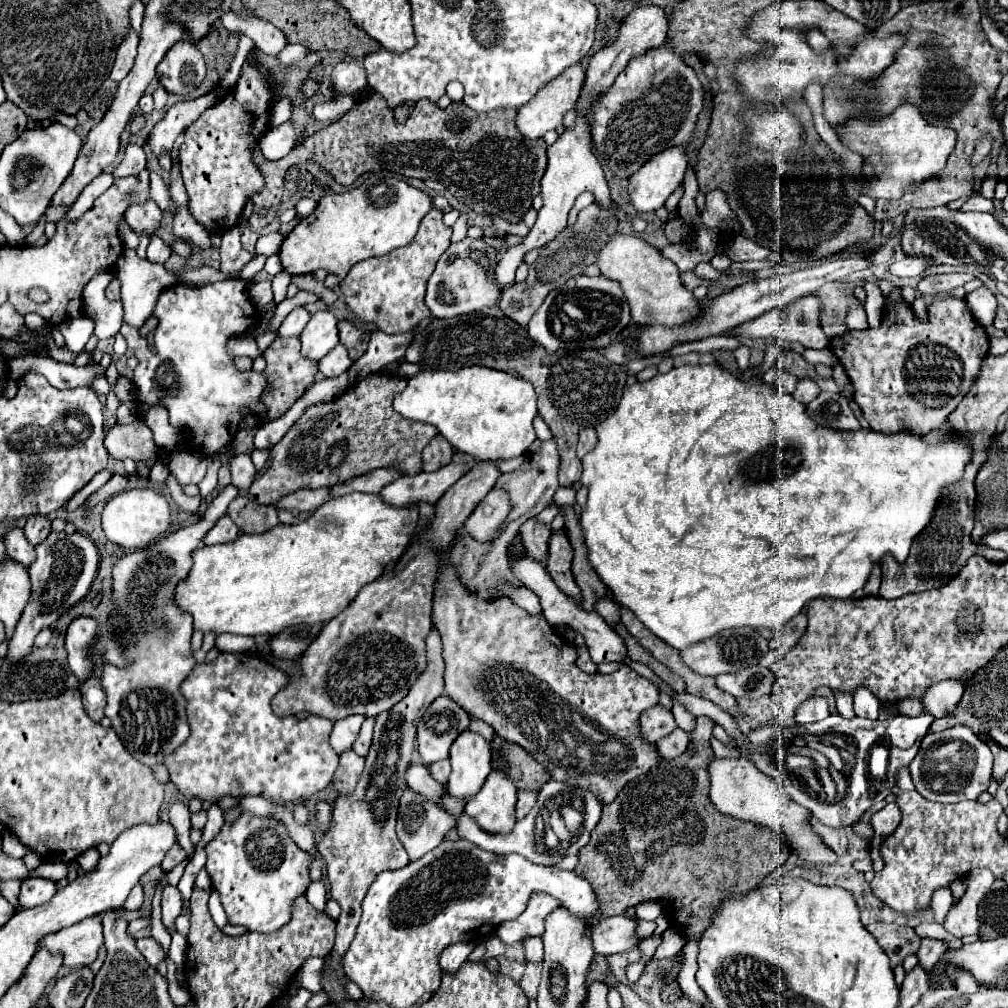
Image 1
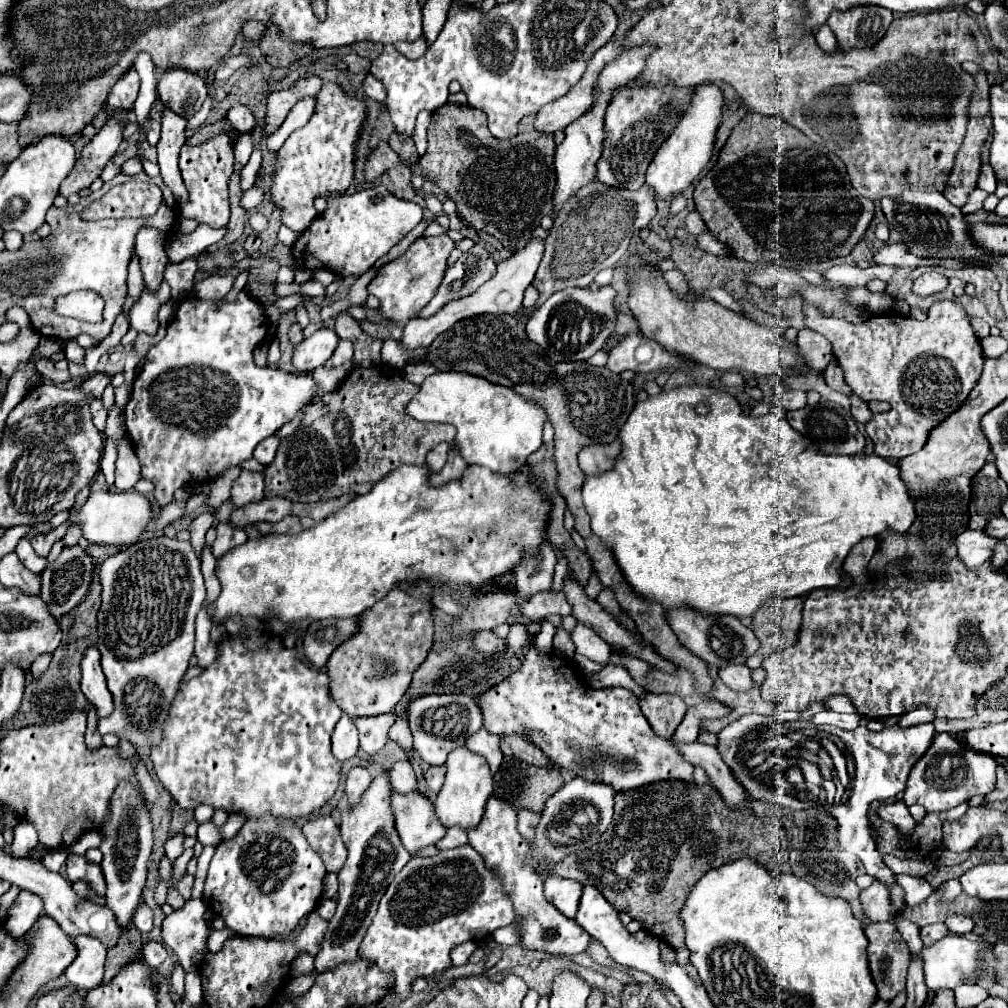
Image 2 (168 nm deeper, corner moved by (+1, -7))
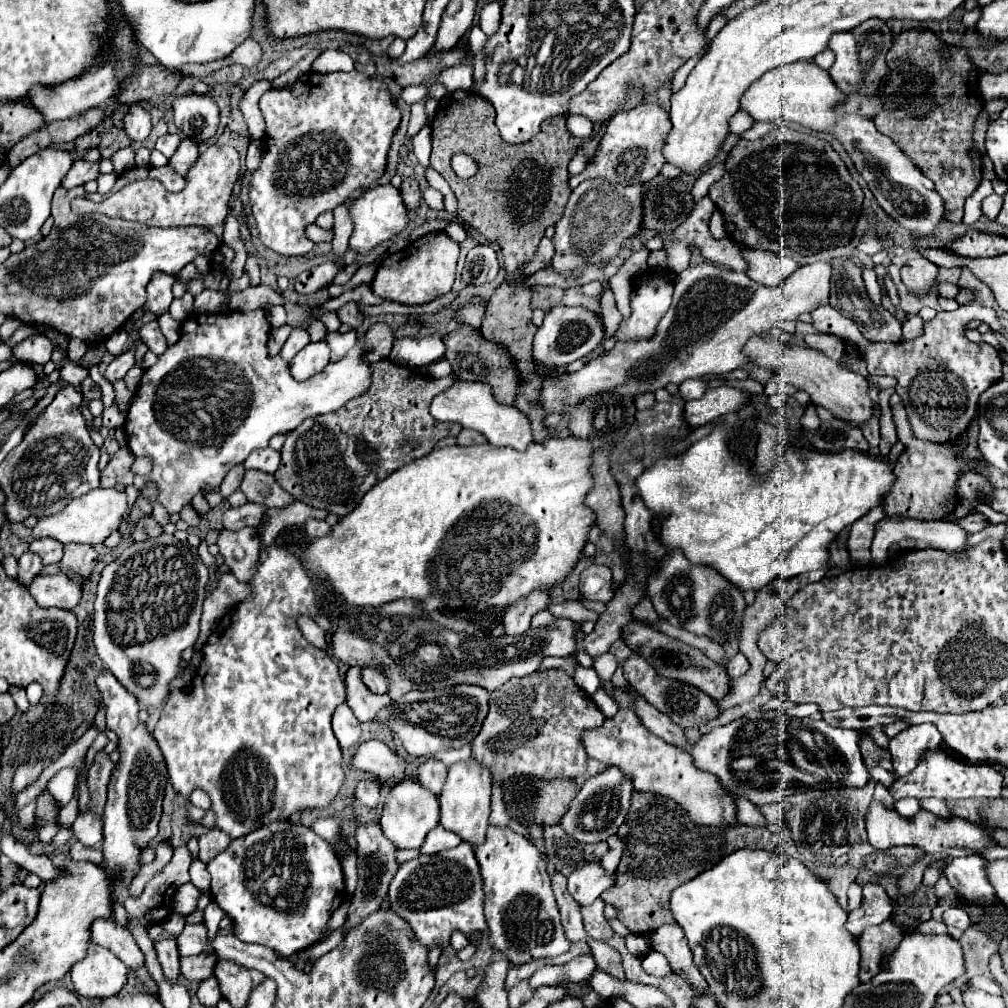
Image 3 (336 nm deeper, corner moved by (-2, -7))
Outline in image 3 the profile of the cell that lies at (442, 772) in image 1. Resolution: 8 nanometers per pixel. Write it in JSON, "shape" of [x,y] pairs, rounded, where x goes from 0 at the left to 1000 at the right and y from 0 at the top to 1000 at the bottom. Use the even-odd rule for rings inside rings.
{"shape":[[[425,754],[415,762],[415,776],[431,788],[437,788],[442,774],[442,760],[437,754]]]}

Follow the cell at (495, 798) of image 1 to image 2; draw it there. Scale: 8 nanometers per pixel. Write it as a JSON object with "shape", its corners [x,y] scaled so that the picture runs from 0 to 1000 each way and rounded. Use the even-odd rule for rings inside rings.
{"shape":[[[487,790],[483,794],[477,815],[465,823],[465,837],[471,843],[475,843],[483,859],[487,859],[489,863],[495,865],[495,869],[499,869],[499,881],[509,891],[513,917],[519,917],[519,931],[517,931],[519,940],[539,942],[545,946],[559,946],[559,948],[570,948],[582,944],[586,937],[586,929],[570,913],[559,911],[559,907],[555,907],[541,893],[539,875],[535,873],[533,863],[519,859],[519,851],[523,847],[523,835],[513,825],[513,804],[505,796],[493,790]]]}

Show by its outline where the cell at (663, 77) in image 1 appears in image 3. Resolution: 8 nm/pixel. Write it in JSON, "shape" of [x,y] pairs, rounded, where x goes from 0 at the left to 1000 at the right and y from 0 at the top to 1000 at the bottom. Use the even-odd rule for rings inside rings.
{"shape":[[[633,103],[623,111],[613,111],[599,127],[591,155],[585,159],[581,169],[573,175],[565,175],[565,187],[569,188],[583,177],[601,177],[611,183],[637,183],[649,177],[649,173],[653,173],[661,161],[657,155],[657,145],[665,129],[667,121],[653,103]]]}

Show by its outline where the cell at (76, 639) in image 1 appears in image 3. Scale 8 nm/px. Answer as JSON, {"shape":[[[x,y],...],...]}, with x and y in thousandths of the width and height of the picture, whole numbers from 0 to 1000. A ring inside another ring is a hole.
{"shape":[[[109,667],[97,671],[97,685],[101,696],[105,698],[105,720],[117,730],[119,754],[111,764],[107,776],[107,796],[103,804],[103,853],[117,867],[117,881],[127,881],[135,867],[137,847],[141,839],[147,839],[149,833],[157,827],[157,813],[161,808],[163,784],[167,778],[167,764],[163,750],[147,724],[139,716],[137,706],[139,698],[131,687],[127,687]]]}

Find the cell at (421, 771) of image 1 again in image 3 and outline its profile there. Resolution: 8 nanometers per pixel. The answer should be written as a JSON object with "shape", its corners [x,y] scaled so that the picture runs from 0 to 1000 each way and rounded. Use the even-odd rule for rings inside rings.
{"shape":[[[363,734],[363,736],[359,736],[353,742],[353,746],[349,748],[347,760],[351,764],[367,766],[367,768],[375,770],[377,774],[383,774],[383,772],[401,774],[409,766],[407,758],[401,756],[393,746],[389,746],[377,734]]]}

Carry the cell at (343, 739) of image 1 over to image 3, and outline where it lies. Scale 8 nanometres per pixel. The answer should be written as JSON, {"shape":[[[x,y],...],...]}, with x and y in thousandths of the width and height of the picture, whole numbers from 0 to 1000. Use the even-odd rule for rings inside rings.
{"shape":[[[337,698],[329,708],[329,724],[337,736],[339,744],[351,742],[357,734],[357,716],[351,712],[351,706],[341,698]]]}

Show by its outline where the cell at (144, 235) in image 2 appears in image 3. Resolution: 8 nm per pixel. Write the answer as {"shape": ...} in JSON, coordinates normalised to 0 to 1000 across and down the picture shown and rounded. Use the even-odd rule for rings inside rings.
{"shape":[[[155,272],[153,280],[149,280],[149,284],[147,284],[147,298],[143,302],[143,308],[153,313],[161,313],[173,298],[171,282],[173,282],[173,274]]]}

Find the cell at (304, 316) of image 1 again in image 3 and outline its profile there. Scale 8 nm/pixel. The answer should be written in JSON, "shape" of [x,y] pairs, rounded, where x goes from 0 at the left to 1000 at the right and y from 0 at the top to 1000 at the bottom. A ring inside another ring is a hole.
{"shape":[[[294,325],[294,327],[286,333],[286,337],[282,339],[282,343],[280,343],[280,347],[278,347],[280,357],[282,357],[284,361],[288,361],[288,359],[292,357],[292,353],[294,353],[306,339],[308,339],[308,331],[306,331],[306,327]]]}

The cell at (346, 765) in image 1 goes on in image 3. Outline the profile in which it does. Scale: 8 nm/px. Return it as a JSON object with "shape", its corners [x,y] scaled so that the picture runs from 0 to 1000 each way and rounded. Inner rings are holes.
{"shape":[[[359,774],[353,782],[353,794],[365,802],[373,802],[377,796],[377,778],[369,774]]]}

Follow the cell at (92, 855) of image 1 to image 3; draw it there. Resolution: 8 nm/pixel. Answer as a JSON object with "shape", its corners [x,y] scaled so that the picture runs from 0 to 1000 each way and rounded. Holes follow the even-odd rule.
{"shape":[[[83,806],[77,808],[77,812],[71,817],[73,829],[87,841],[93,841],[101,833],[101,815],[95,812],[95,808]]]}

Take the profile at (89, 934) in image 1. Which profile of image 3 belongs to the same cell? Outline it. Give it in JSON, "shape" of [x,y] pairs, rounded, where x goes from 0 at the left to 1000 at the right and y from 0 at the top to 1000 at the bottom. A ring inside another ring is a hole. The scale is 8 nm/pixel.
{"shape":[[[89,937],[87,946],[71,962],[73,982],[83,990],[115,988],[127,972],[127,960],[109,942]]]}

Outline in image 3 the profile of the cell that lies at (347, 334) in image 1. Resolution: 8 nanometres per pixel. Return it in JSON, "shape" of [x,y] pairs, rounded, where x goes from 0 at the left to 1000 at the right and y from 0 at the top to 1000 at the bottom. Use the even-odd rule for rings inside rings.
{"shape":[[[345,300],[339,306],[335,306],[335,315],[341,321],[345,321],[349,327],[353,327],[361,319],[361,312],[357,310],[357,306],[355,306],[353,300]]]}

